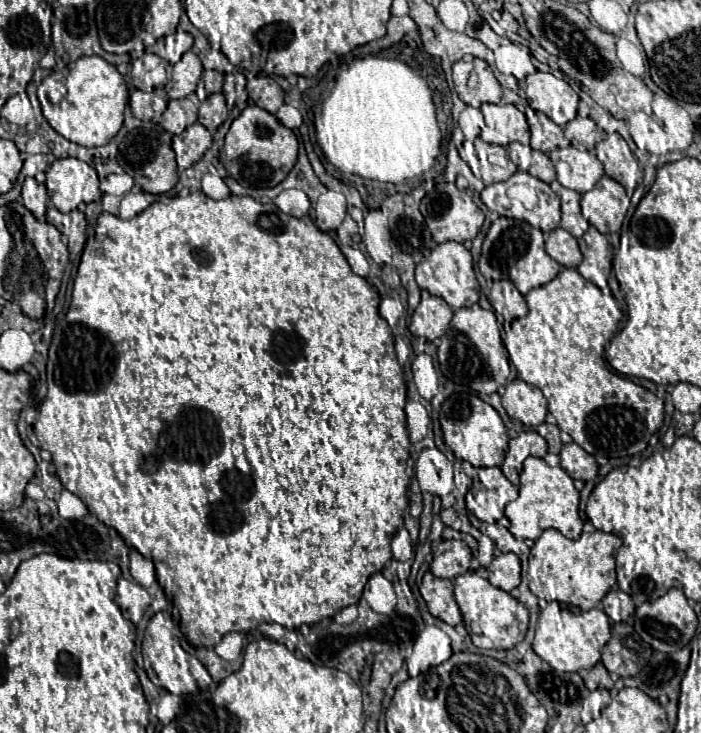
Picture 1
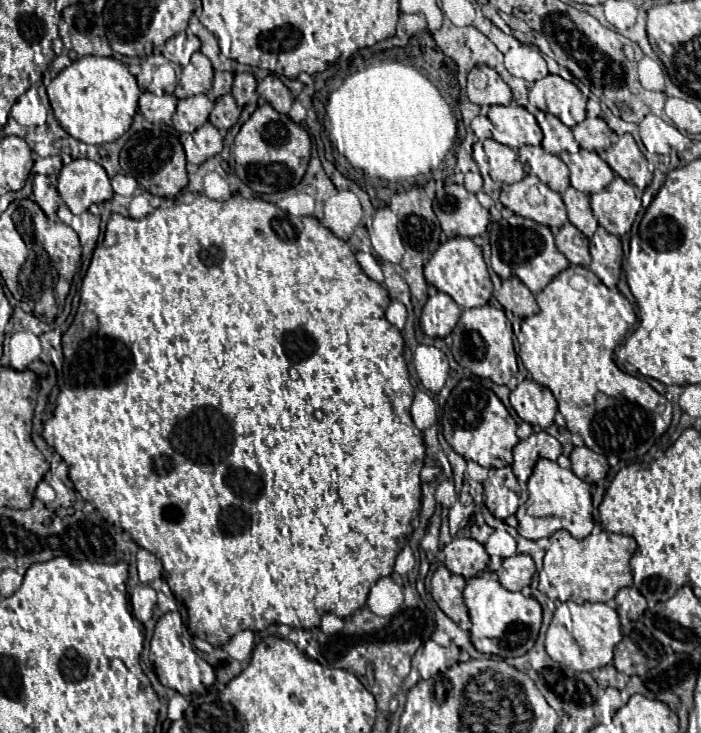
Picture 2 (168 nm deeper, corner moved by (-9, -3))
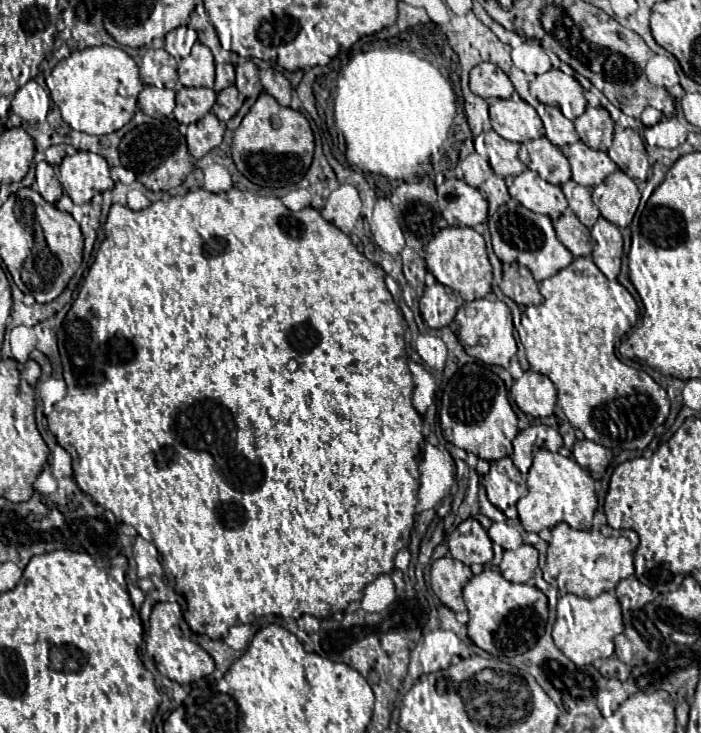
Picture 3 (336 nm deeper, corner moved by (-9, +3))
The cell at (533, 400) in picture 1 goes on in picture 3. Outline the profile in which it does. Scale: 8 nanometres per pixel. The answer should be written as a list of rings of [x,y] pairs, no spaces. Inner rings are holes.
[[[528,370],[528,372],[524,372],[524,376],[514,380],[510,394],[512,394],[516,406],[528,416],[548,418],[554,412],[556,388],[548,376]]]

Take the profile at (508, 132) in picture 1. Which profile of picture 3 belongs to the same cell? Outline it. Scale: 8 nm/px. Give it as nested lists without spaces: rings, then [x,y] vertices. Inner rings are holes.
[[[518,94],[490,104],[492,128],[510,142],[526,142],[544,136],[544,126],[536,110]]]

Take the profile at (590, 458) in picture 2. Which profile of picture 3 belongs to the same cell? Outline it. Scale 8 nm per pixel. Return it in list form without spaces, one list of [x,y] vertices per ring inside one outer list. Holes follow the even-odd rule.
[[[578,440],[572,448],[574,460],[588,472],[604,472],[612,460],[612,452],[596,442]]]

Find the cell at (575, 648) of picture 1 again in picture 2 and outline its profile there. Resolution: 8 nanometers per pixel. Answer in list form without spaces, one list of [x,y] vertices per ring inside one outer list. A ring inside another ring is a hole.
[[[562,602],[554,612],[554,618],[550,622],[550,628],[546,632],[546,652],[552,660],[576,670],[576,672],[592,672],[596,668],[602,668],[606,664],[612,662],[612,652],[614,646],[622,640],[622,632],[620,632],[620,620],[618,620],[618,612],[614,608],[610,608],[604,602],[584,602],[584,604],[574,604],[574,602]]]

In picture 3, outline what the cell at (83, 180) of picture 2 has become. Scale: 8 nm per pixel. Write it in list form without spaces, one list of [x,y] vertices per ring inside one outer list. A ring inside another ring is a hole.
[[[76,152],[60,164],[60,184],[74,204],[86,204],[94,194],[114,188],[106,160],[92,152]]]

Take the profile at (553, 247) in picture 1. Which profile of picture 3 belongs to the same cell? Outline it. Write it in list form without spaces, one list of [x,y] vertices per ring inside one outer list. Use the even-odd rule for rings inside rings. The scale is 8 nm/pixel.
[[[568,208],[554,224],[558,240],[574,254],[574,256],[590,256],[592,238],[590,230],[576,218],[576,214]]]

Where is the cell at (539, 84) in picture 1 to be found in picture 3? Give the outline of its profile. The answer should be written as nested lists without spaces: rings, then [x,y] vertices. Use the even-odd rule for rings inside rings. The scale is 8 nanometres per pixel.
[[[550,68],[546,74],[540,74],[530,82],[530,94],[542,104],[558,106],[568,120],[576,120],[586,110],[582,92],[580,82],[558,68]]]

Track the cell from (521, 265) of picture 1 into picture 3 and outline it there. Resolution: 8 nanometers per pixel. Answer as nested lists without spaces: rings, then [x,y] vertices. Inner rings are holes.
[[[500,206],[496,214],[488,220],[490,236],[492,236],[492,248],[500,262],[518,262],[520,266],[526,266],[536,282],[546,280],[548,276],[554,276],[558,270],[566,268],[574,256],[570,250],[556,238],[556,232],[552,228],[552,222],[544,214],[530,212],[524,206],[516,206],[510,210],[508,206]]]

